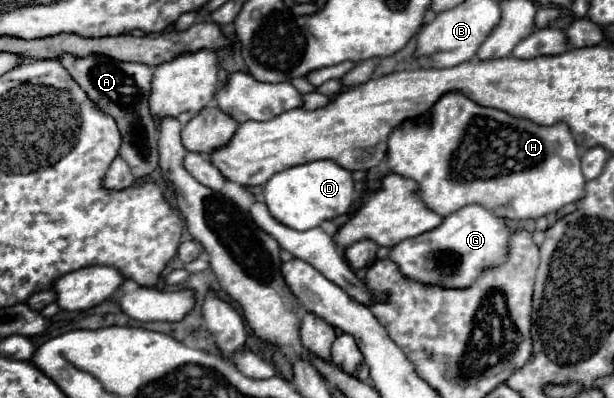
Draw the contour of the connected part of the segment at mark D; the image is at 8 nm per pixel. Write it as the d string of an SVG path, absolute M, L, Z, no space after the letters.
M316 160L276 172L264 184L264 198L274 220L294 230L310 230L350 210L354 204L354 180L352 174L334 160Z

